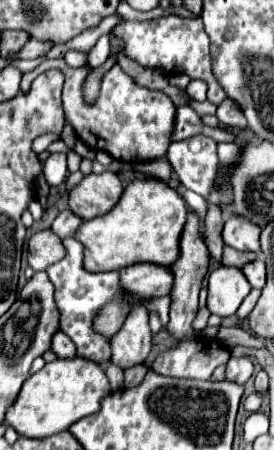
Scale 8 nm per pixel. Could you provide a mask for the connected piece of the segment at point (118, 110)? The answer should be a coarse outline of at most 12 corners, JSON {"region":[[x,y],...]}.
{"region":[[42,61],[64,73],[64,119],[76,137],[116,161],[164,157],[172,99],[108,69],[94,103],[90,65]]}

